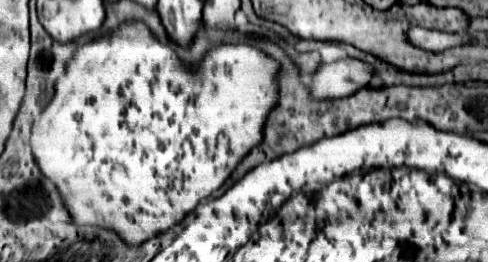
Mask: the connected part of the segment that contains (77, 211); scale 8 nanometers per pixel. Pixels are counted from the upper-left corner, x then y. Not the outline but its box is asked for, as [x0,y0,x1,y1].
[30,22,278,244]

